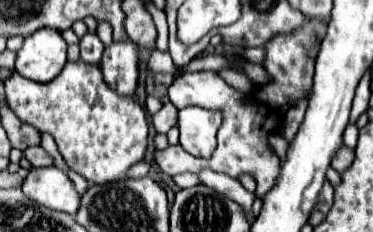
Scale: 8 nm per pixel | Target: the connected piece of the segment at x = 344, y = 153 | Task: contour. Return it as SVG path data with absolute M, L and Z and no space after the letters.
M340 145L338 151L336 151L334 157L332 157L332 167L334 167L338 173L342 173L344 169L348 169L348 167L352 165L352 161L354 161L354 149L350 149L350 147L346 147L346 145Z

